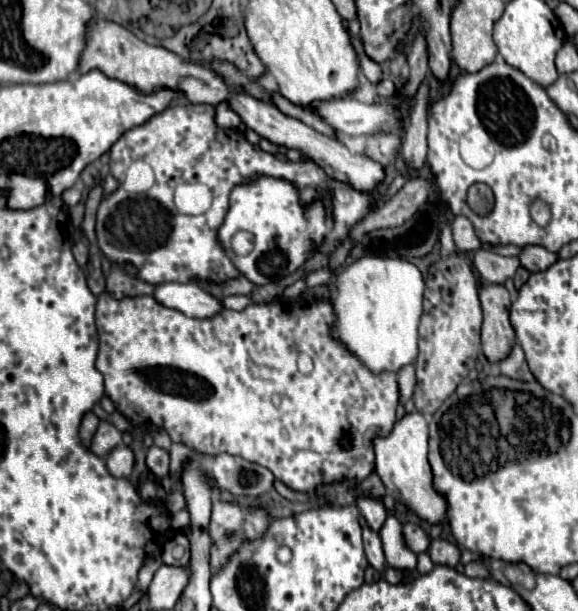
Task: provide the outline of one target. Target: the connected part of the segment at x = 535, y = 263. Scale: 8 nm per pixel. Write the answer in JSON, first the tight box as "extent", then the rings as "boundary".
{"extent":[519,246,557,272],"boundary":[[[523,246],[519,260],[521,266],[525,266],[529,272],[541,272],[547,270],[557,260],[557,254],[545,250],[543,246]]]}

